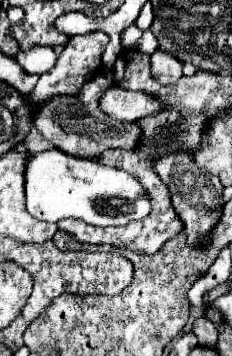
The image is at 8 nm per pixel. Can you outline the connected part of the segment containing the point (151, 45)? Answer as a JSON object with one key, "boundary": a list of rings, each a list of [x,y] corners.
{"boundary":[[[147,30],[147,32],[143,32],[143,36],[139,38],[139,42],[137,42],[137,48],[141,50],[141,52],[145,52],[145,54],[153,54],[155,50],[157,50],[157,40],[155,40],[155,36]]]}

